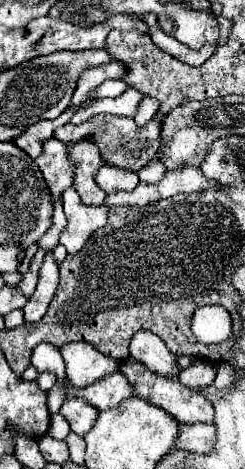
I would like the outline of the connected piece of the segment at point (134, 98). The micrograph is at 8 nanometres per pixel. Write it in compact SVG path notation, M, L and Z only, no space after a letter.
M129 88L117 98L101 98L85 110L78 110L70 122L73 125L80 125L87 118L93 118L97 114L115 114L115 116L135 118L141 100L143 100L143 94L139 90L135 90L135 88Z

